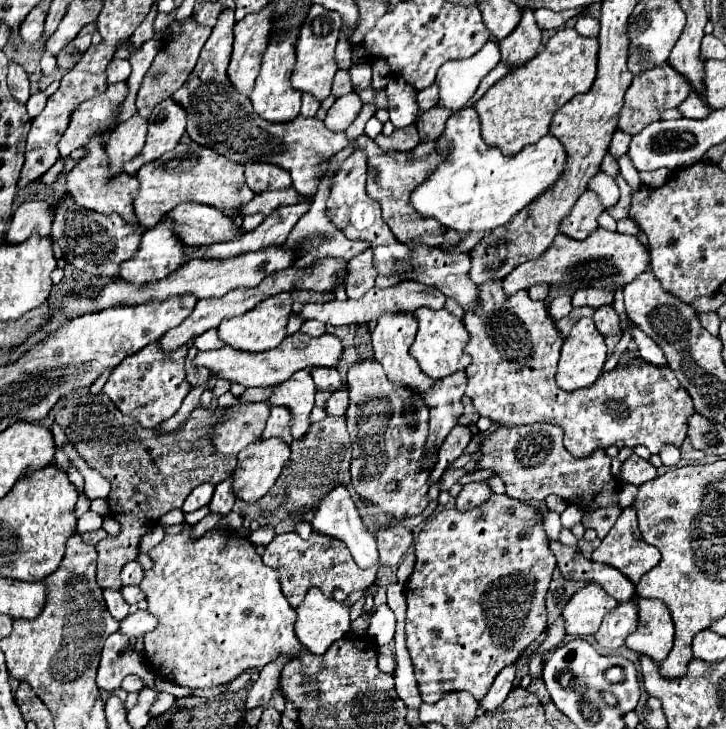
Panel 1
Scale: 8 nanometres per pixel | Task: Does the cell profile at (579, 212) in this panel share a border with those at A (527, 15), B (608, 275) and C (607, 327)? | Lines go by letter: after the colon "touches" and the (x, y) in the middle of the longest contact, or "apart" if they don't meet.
A: apart
B: touches (575, 238)
C: apart

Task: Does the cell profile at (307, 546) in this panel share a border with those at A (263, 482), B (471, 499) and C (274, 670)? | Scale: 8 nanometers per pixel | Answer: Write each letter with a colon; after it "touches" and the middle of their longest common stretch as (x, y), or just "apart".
A: apart
B: apart
C: apart

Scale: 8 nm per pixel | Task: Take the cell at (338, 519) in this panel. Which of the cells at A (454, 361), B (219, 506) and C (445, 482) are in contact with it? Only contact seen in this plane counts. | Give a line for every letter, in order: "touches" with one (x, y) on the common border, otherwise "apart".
A: apart
B: apart
C: apart

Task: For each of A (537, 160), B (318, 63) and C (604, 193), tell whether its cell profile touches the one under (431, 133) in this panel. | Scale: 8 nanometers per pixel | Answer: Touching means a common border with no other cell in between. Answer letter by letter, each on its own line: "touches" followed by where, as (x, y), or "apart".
A: touches (444, 126)
B: apart
C: apart

